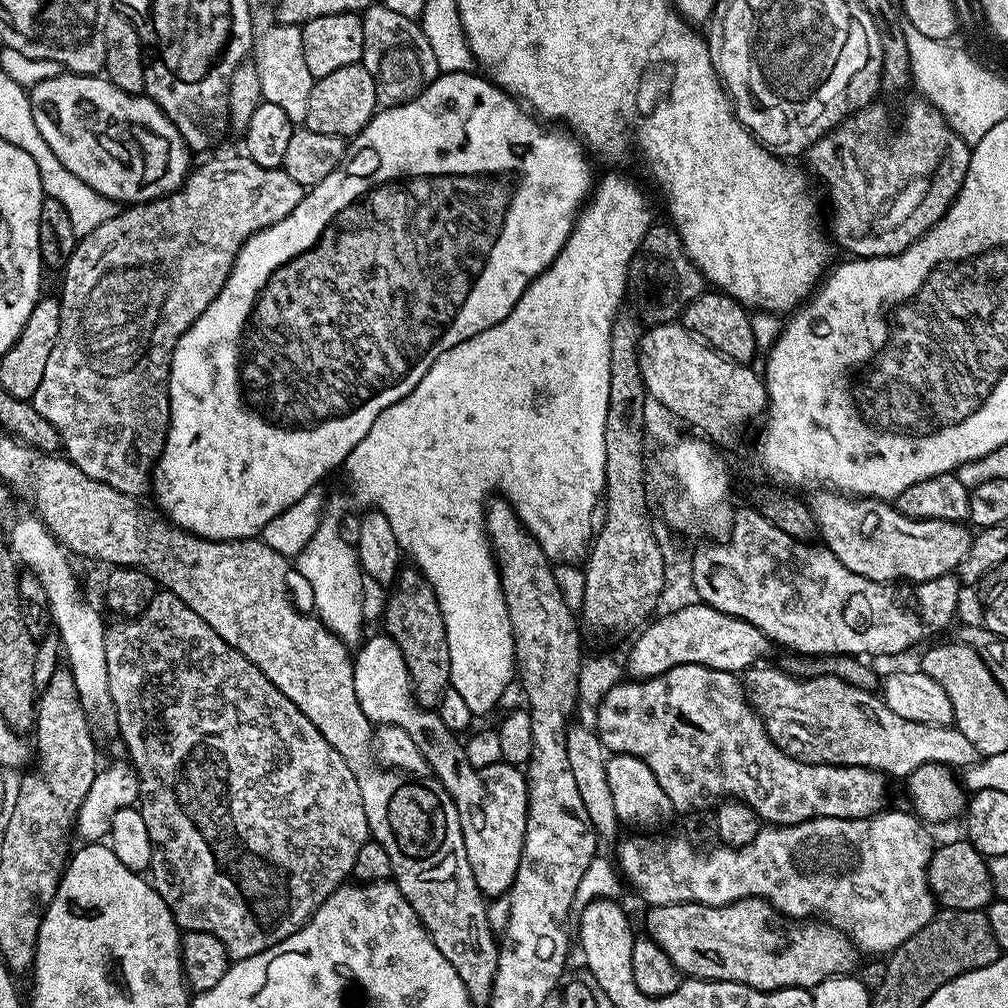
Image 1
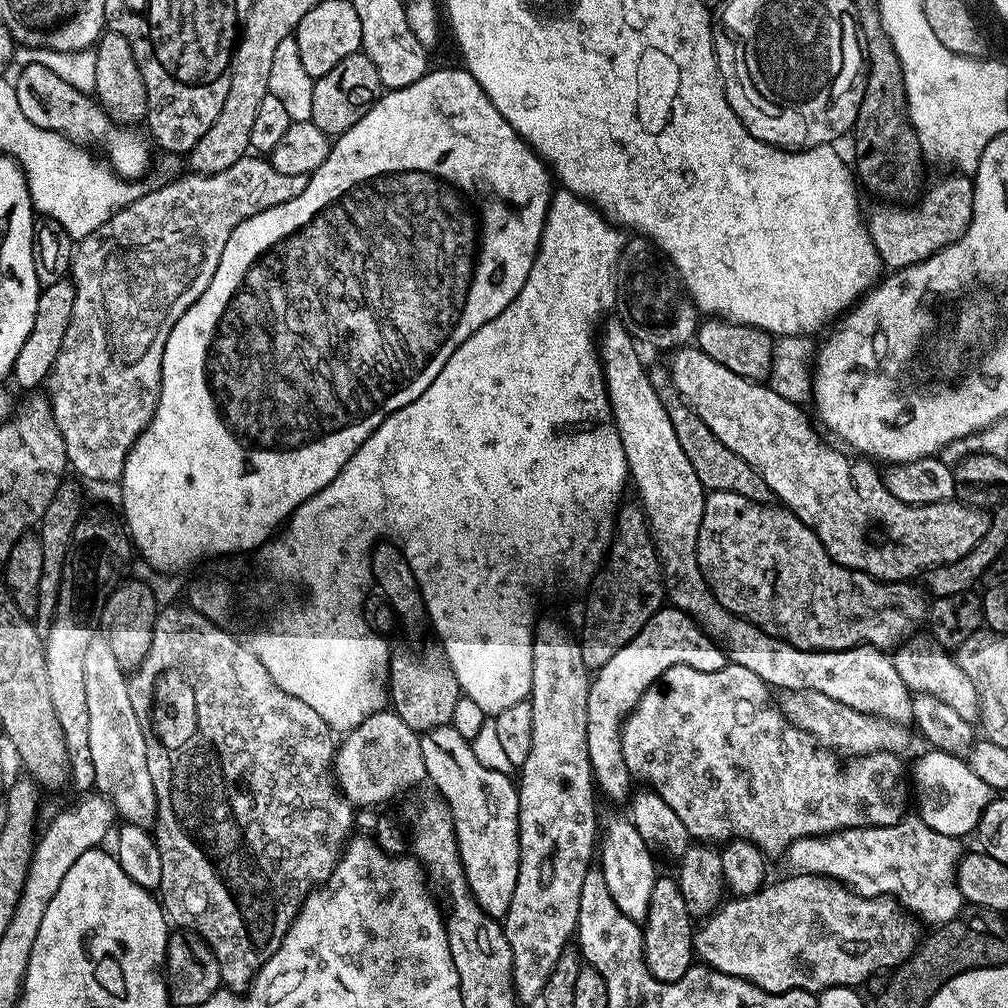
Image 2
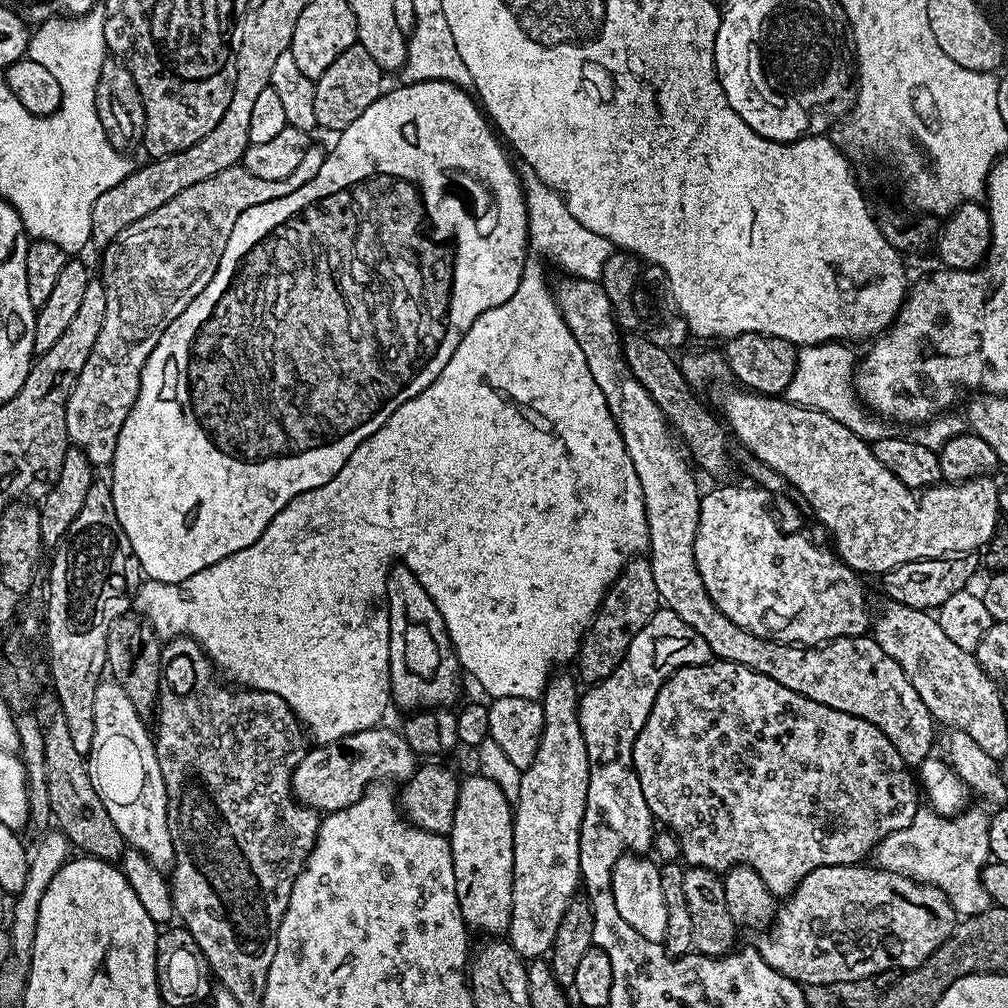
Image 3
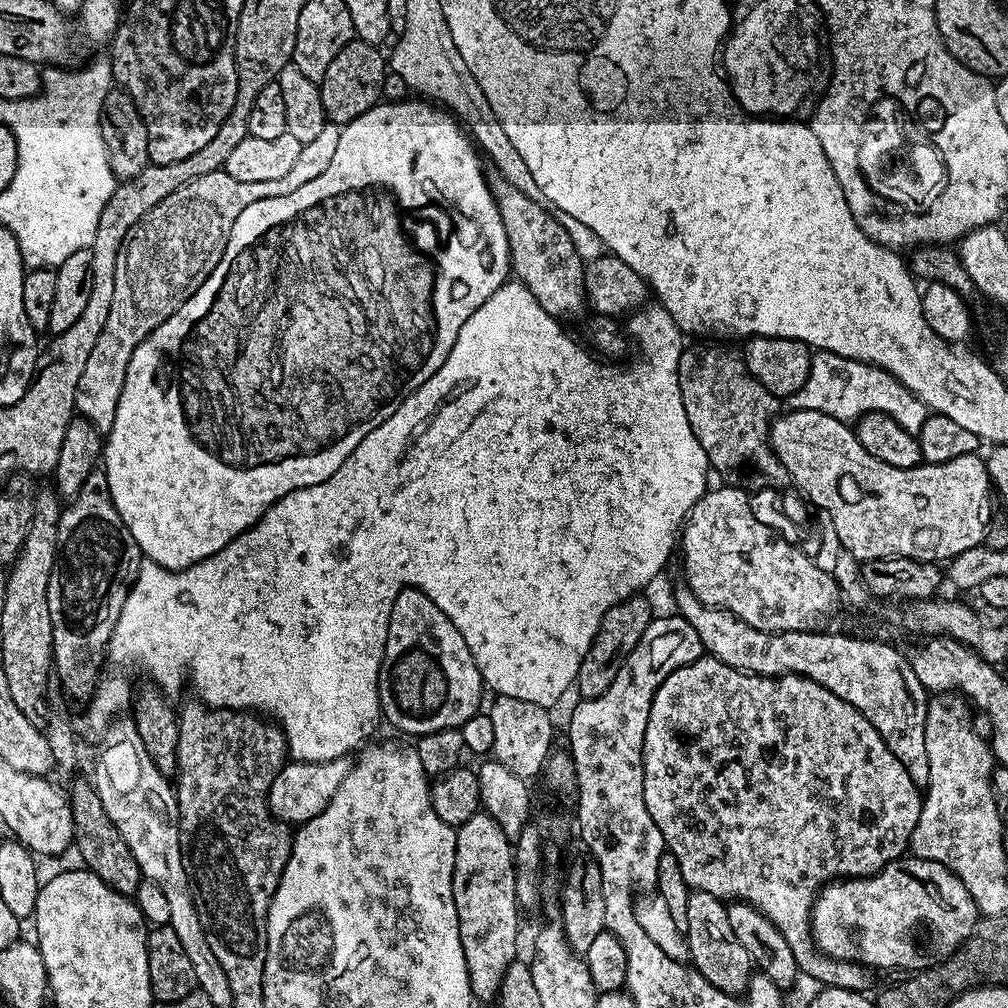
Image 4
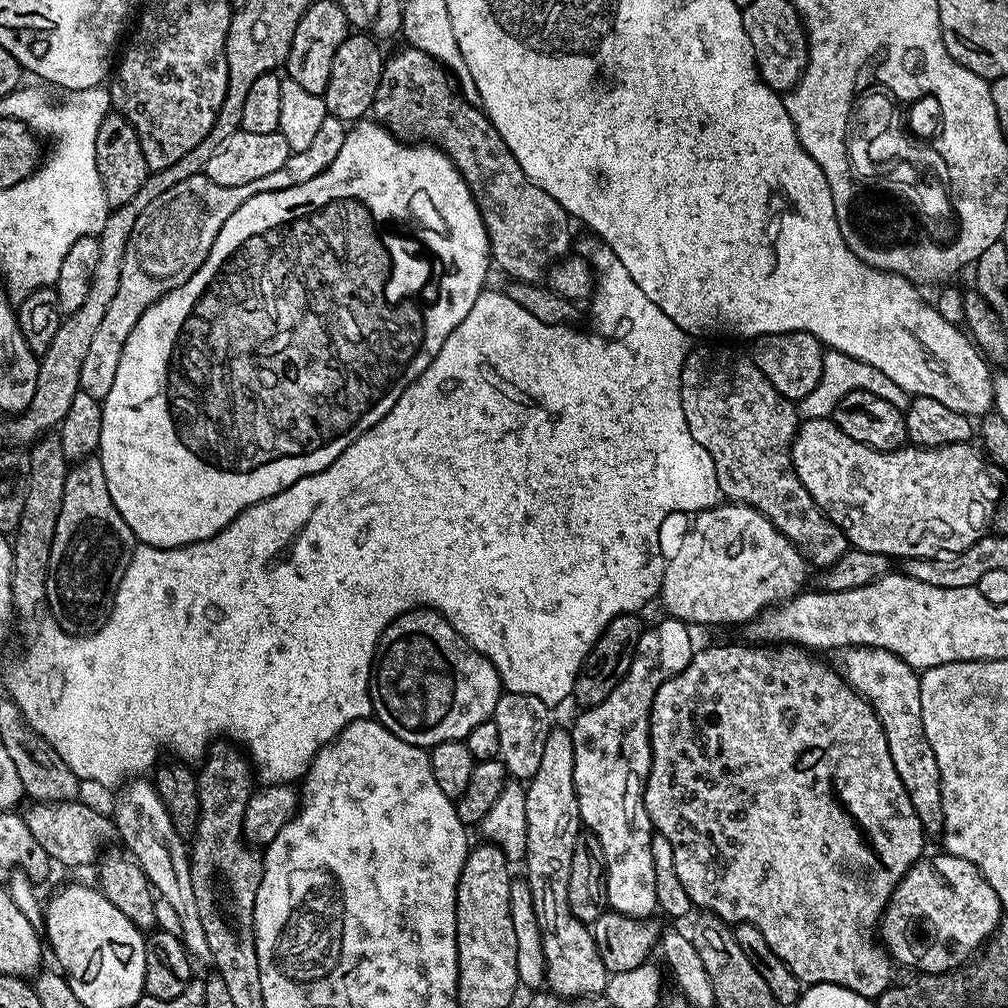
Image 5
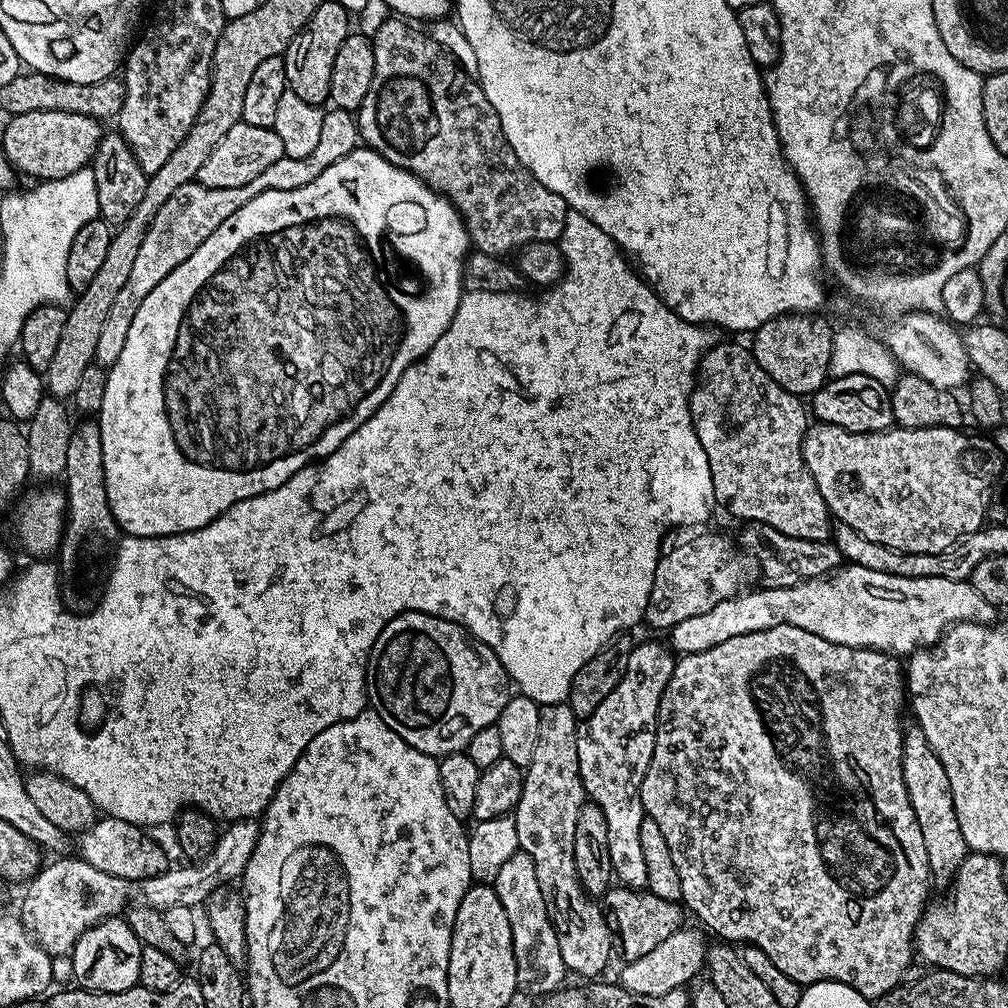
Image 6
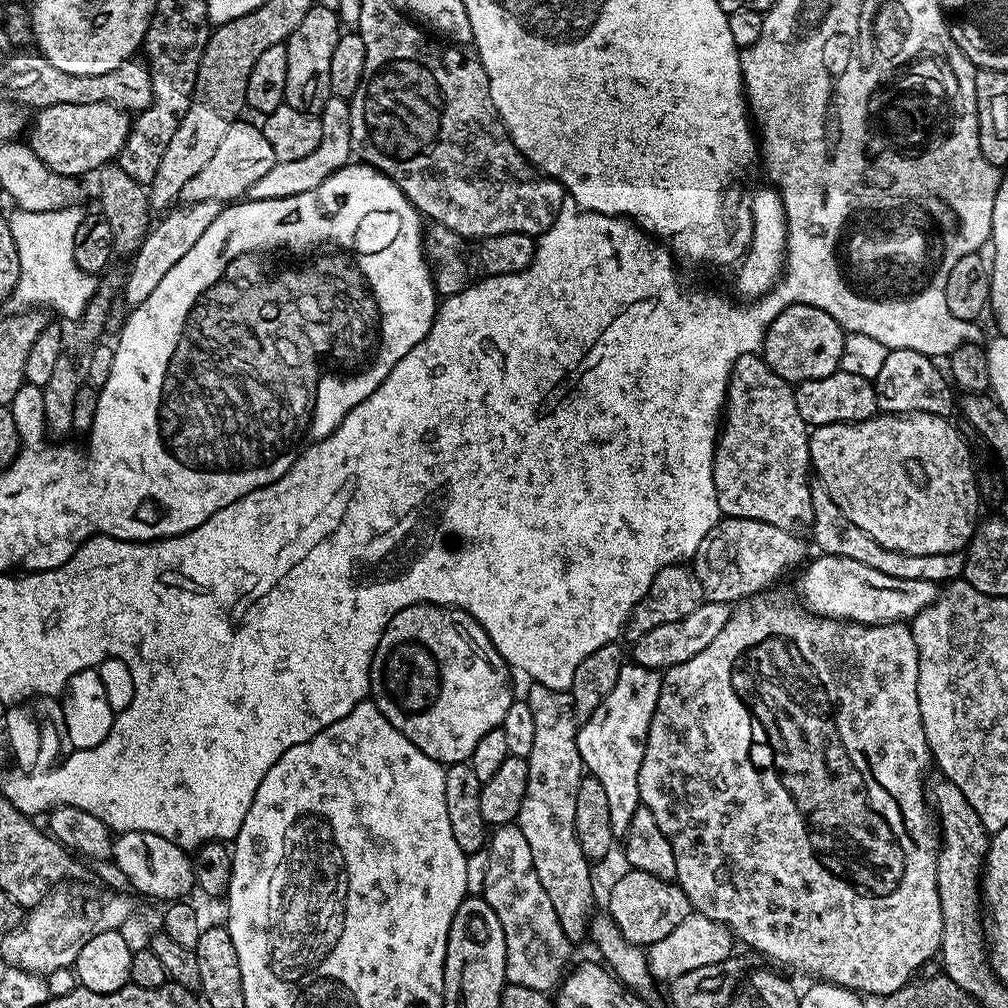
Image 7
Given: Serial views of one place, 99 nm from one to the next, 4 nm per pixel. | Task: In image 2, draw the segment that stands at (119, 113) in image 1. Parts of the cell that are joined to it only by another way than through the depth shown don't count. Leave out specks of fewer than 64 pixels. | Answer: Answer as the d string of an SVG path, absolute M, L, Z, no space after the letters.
M26 65L21 67L18 73L20 77L14 80L18 106L22 114L26 114L30 122L34 122L34 126L51 132L62 132L67 140L73 140L75 144L81 146L101 148L105 152L103 155L107 163L111 165L116 175L123 179L136 182L141 179L139 176L147 174L149 141L143 131L117 124L108 117L107 112L95 99L70 86L70 83L46 66Z

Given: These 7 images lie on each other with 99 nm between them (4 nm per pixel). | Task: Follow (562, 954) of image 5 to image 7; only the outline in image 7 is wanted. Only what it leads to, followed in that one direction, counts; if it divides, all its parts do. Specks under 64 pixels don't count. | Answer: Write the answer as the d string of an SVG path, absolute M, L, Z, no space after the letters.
M533 683L532 689L526 693L530 706L530 714L534 714L534 747L526 757L528 761L528 781L526 782L526 798L522 798L522 810L516 815L515 823L522 830L526 843L530 846L530 854L534 858L534 870L538 874L538 882L542 882L542 890L554 905L554 914L558 914L558 922L562 922L562 930L569 941L585 939L593 919L592 912L592 868L593 865L582 854L582 846L578 846L578 838L574 830L574 806L578 802L578 786L586 775L582 758L578 754L578 721L574 714L571 691L559 692L546 686Z

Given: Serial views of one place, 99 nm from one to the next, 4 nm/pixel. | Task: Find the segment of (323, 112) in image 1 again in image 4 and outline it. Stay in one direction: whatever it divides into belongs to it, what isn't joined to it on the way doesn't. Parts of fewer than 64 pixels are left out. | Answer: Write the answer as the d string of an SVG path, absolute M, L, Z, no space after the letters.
M353 38L349 44L342 46L342 50L338 50L338 54L334 54L334 62L330 62L326 74L318 81L322 106L331 123L341 126L349 124L354 122L354 118L366 114L366 110L375 104L381 103L386 79L386 56L380 51L375 44Z

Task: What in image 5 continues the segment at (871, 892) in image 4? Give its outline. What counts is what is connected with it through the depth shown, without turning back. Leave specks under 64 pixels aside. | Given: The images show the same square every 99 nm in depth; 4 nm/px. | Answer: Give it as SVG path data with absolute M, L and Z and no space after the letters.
M925 854L913 862L884 908L878 925L878 936L888 955L897 965L912 967L920 974L926 972L949 972L972 959L974 953L987 941L992 931L1000 925L1002 909L998 894L980 876L980 871L966 858L939 854Z

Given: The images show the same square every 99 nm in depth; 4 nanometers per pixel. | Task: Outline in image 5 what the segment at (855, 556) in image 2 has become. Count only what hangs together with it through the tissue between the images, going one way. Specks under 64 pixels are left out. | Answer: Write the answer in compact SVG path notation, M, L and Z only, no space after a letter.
M805 419L799 425L796 436L793 438L792 458L794 470L797 471L798 478L802 485L810 492L811 498L821 509L821 511L844 532L849 545L854 548L861 548L874 554L882 554L889 558L943 558L949 554L955 554L966 550L974 542L978 542L981 536L985 535L992 518L992 506L997 499L998 492L992 489L992 480L988 477L988 472L984 469L985 461L981 453L972 449L971 443L951 444L941 448L917 448L915 446L905 446L896 448L892 452L874 450L862 442L854 442L854 438L847 436L840 427L832 423L831 419L810 420Z

